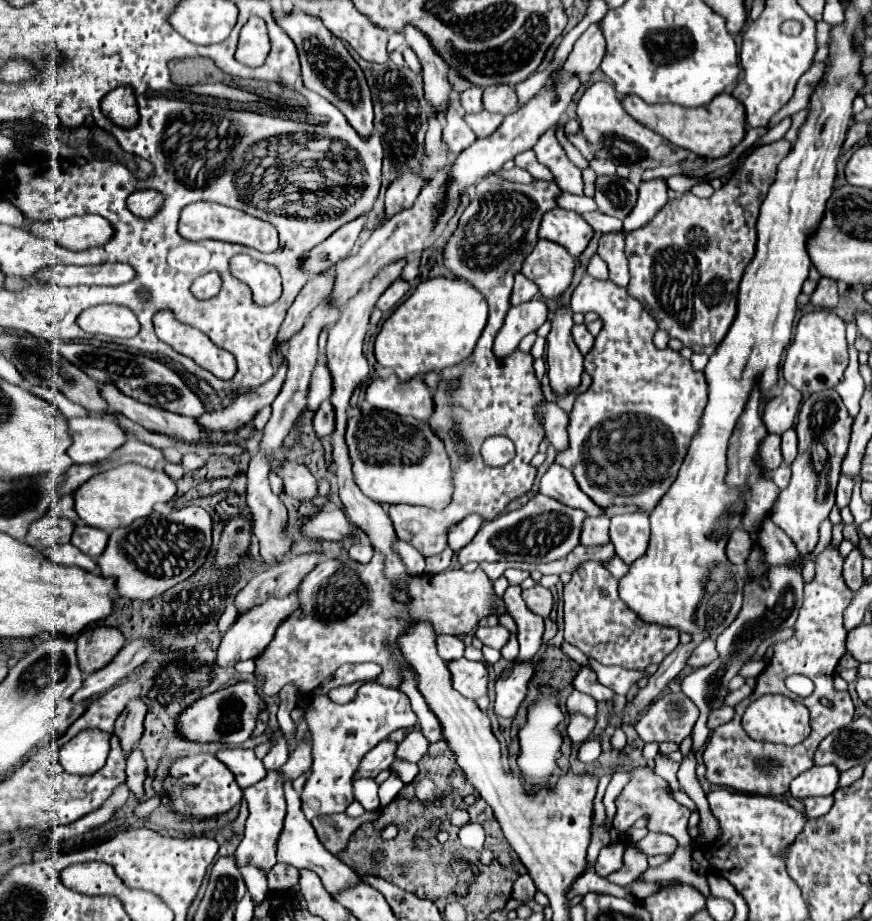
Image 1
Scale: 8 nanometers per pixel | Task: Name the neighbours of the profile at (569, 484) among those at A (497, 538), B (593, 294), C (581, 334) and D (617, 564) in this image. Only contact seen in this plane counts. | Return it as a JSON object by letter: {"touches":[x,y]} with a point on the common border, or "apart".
{"A":{"touches":[563,502]},"B":{"touches":[579,486]},"C":"apart","D":"apart"}

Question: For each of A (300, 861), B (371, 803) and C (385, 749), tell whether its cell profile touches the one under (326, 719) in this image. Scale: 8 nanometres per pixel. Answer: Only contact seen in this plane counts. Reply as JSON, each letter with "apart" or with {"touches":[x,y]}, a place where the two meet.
{"A":{"touches":[301,808]},"B":{"touches":[353,791]},"C":{"touches":[361,757]}}

